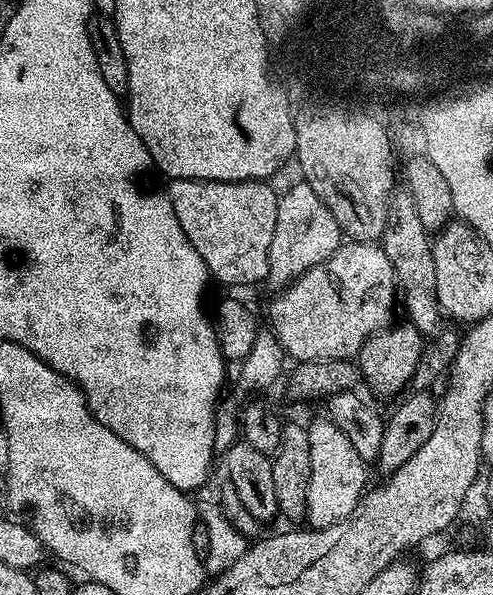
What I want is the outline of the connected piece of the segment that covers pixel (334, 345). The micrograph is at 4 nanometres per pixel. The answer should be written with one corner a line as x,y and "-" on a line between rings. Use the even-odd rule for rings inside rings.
344,242
340,249
326,262
306,270
292,284
283,289
272,300
271,331
275,332
278,342
284,347
293,361
334,358
350,360
359,357
360,347
375,332
389,327
393,323
392,311
398,308
398,289
396,275
386,258
383,247
376,242

